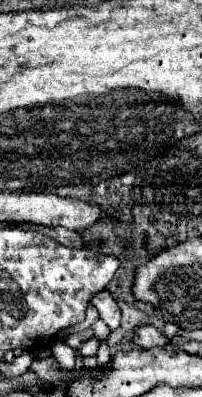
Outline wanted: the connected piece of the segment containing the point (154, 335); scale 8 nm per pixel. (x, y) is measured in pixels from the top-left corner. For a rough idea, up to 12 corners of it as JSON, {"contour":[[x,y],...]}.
{"contour":[[154,325],[134,331],[134,343],[152,349],[168,343]]}

